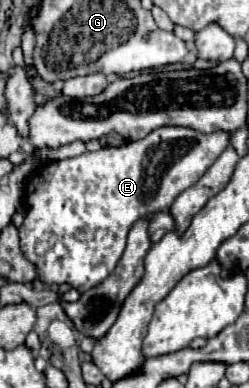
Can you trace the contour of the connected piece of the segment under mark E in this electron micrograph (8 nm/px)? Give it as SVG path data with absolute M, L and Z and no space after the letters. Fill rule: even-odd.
M159 127L139 141L85 151L77 157L51 161L35 169L27 179L25 219L19 227L21 251L25 259L35 265L37 275L45 285L67 283L79 293L89 291L97 283L105 281L107 275L115 269L125 251L131 225L137 219L151 219L155 213L171 207L175 197L187 187L195 185L227 145L229 133L225 131L205 135L189 127Z

